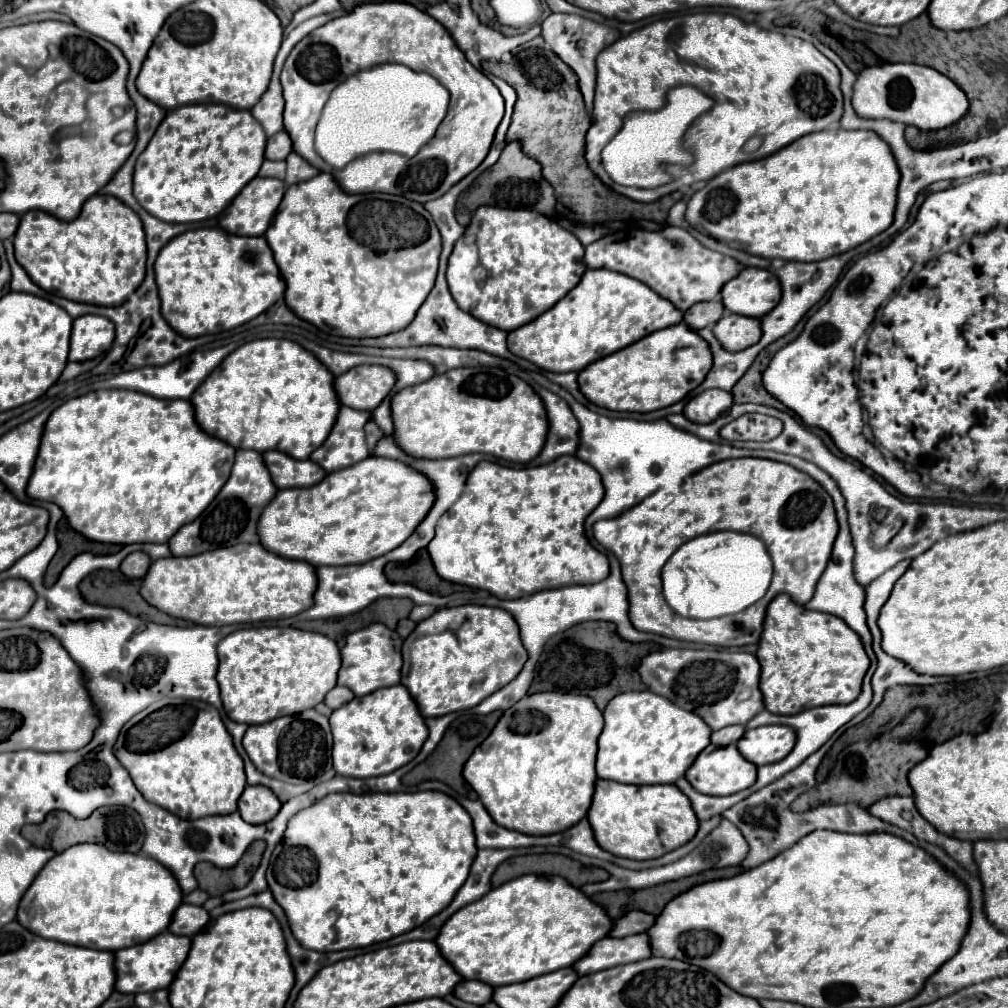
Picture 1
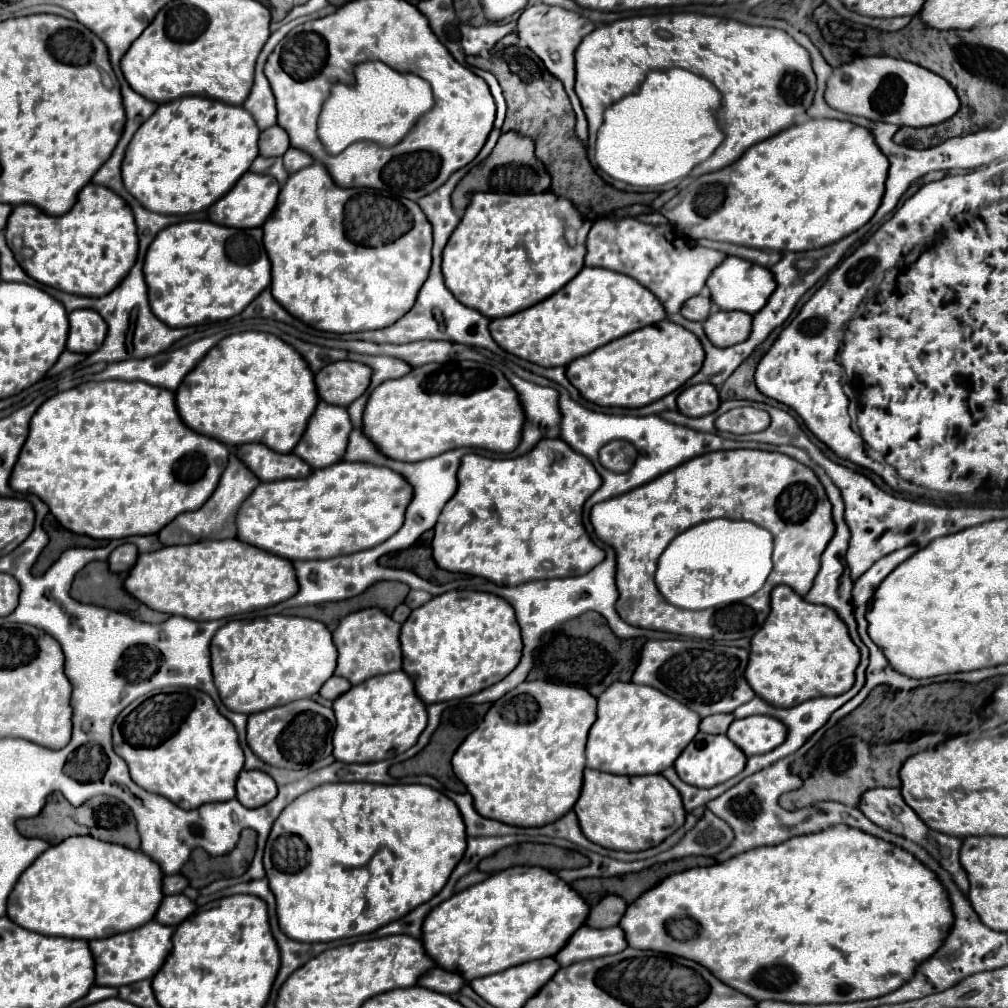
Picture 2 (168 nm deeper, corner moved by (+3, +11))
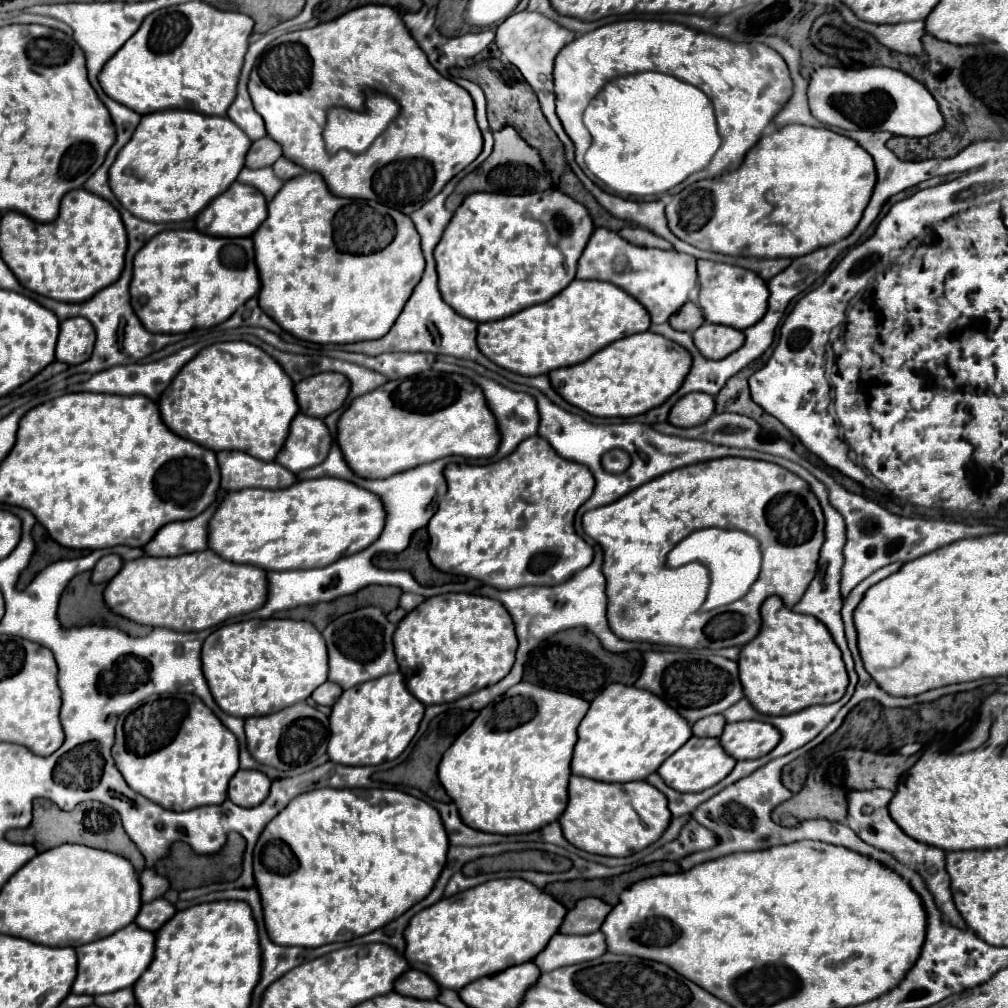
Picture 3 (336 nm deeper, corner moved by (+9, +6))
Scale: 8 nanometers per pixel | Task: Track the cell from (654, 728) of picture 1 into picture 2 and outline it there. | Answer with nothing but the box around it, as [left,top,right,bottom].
[586,682,702,776]

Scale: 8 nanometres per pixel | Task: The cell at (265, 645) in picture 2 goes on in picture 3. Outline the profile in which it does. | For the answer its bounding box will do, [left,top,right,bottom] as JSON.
[202,619,328,719]

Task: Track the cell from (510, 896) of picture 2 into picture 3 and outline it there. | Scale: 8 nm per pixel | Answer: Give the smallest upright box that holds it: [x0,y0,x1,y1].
[404,879,568,991]

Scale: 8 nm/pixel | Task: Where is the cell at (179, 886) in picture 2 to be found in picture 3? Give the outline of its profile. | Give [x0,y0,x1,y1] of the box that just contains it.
[138,869,170,903]

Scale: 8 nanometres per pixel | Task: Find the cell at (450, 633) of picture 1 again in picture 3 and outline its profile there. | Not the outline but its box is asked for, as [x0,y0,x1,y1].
[394,593,518,705]

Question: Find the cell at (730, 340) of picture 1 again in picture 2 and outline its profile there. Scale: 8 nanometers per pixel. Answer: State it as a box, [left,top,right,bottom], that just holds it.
[704,310,752,346]

